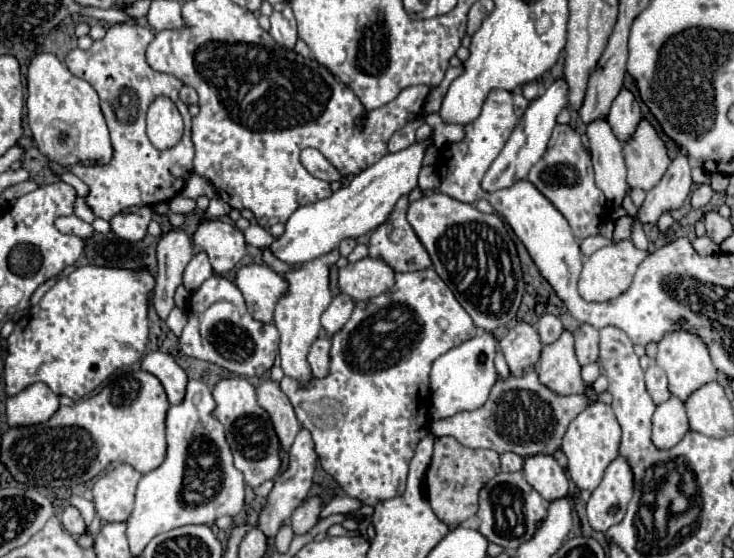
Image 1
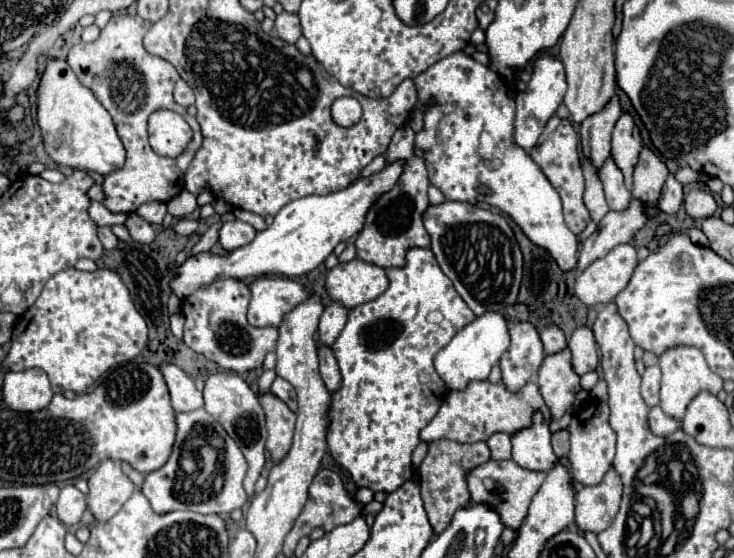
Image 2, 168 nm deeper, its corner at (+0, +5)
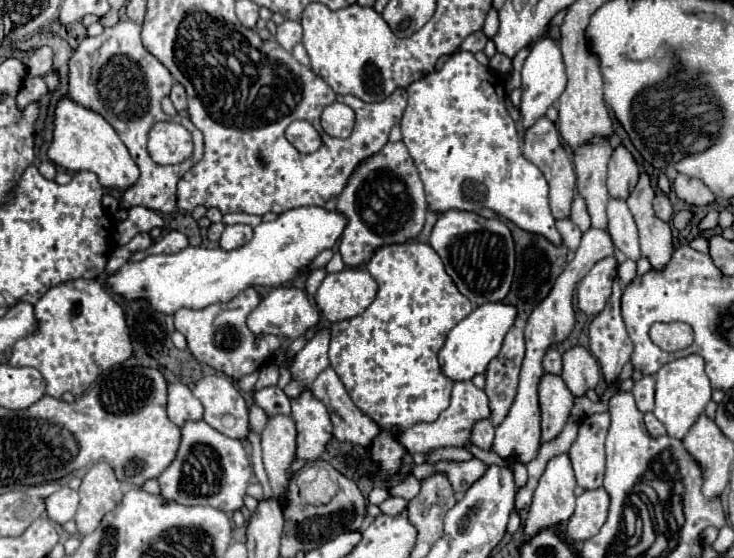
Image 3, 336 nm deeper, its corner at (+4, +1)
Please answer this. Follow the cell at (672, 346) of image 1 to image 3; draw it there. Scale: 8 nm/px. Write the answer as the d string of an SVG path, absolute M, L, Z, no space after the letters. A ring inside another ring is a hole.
M697 354L673 360L665 364L657 374L657 392L655 392L655 410L659 422L667 428L667 434L673 438L683 438L687 430L693 426L697 416L705 410L707 402L711 400L711 384L703 370L703 358Z

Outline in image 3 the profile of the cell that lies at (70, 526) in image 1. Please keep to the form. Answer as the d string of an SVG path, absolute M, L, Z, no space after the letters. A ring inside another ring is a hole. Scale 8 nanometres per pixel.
M63 486L61 490L57 490L55 494L51 494L47 500L47 516L57 522L57 524L65 524L69 522L79 506L79 494L75 490L71 490L69 486Z

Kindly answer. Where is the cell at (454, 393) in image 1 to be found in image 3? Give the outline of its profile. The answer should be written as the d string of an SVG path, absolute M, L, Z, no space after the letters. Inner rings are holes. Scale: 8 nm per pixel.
M483 304L479 308L475 308L467 318L463 318L449 334L447 334L447 342L439 352L439 362L441 362L441 370L447 378L459 382L459 380L471 380L477 374L483 374L489 366L489 362L499 354L501 346L503 346L503 338L509 332L509 328L513 326L517 310L513 306L507 304Z

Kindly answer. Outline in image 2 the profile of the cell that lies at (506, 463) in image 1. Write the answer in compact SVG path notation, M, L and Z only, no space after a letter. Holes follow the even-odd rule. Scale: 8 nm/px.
M495 432L489 440L487 446L491 450L493 460L507 460L511 458L511 446L509 446L509 434L505 432Z

